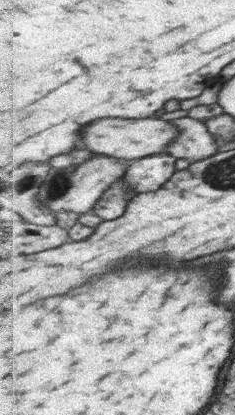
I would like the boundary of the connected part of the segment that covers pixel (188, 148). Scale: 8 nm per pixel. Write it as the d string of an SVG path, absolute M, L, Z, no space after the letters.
M178 118L172 122L180 130L180 136L172 146L168 146L170 154L176 154L176 158L187 160L204 160L218 152L218 146L206 128L204 122L194 118Z

